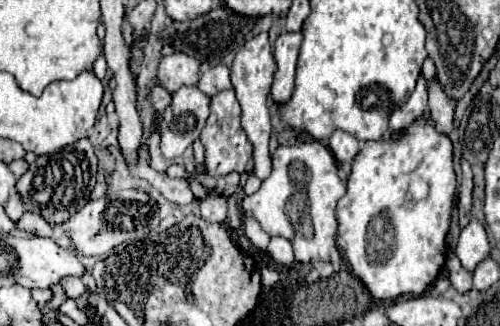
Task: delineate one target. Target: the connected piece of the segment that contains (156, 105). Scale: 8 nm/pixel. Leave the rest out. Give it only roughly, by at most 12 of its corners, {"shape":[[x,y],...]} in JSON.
{"shape":[[163,85],[151,87],[149,103],[159,121],[171,103],[171,93]]}

